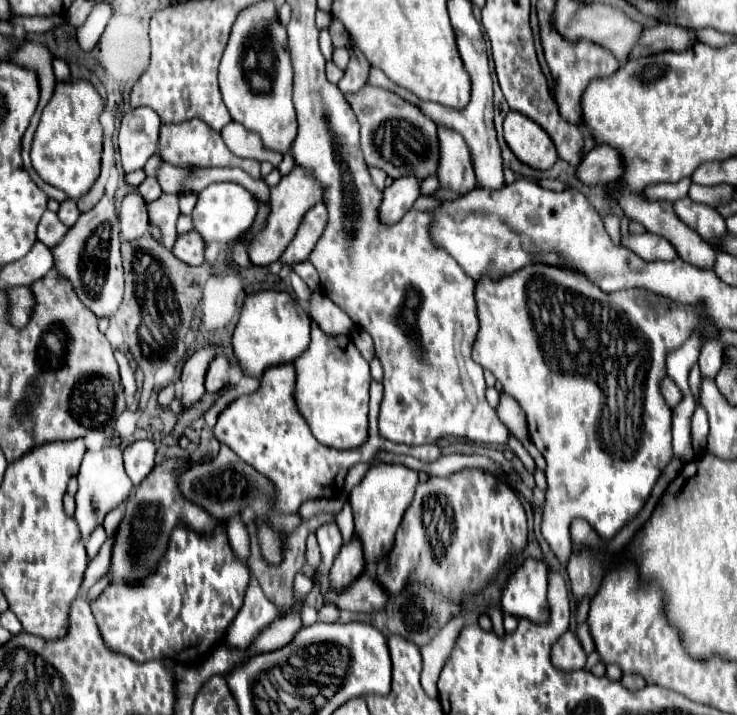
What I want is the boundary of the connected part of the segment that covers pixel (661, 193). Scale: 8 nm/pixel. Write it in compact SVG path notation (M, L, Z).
M684 177L678 183L656 183L646 187L643 194L646 198L652 200L678 201L688 195L690 189L690 179Z

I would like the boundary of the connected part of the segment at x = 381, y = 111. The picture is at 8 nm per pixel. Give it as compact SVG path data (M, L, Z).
M362 87L346 99L358 117L362 153L368 165L384 169L392 179L404 175L414 175L418 179L436 175L436 165L440 161L438 127L420 111L420 107L380 87Z

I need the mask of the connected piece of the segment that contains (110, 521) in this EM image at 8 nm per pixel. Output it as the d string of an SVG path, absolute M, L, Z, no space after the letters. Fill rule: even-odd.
M116 507L116 511L112 511L112 513L106 515L106 519L104 519L104 529L106 529L108 535L114 535L120 519L122 519L122 509L120 509L120 507Z

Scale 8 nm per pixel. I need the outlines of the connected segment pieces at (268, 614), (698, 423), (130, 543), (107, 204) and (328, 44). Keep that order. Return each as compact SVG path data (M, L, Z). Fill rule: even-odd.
M254 575L248 583L246 599L240 609L240 615L236 621L232 621L232 627L228 627L228 635L224 639L224 645L230 649L248 649L248 645L256 639L260 629L264 629L272 619L280 615L280 607L272 607L268 599L264 599L264 593L260 591L260 585L256 583Z
M698 405L692 417L692 443L694 443L696 455L706 453L706 435L708 435L708 415L704 407Z
M164 459L160 465L156 465L150 473L150 477L140 483L134 493L126 501L126 515L116 531L116 545L112 547L112 561L110 561L110 583L136 583L136 579L146 579L156 571L156 563L160 561L160 555L164 555L164 547L168 547L168 535L172 533L172 527L184 519L188 527L194 531L212 531L216 523L226 527L224 521L210 515L204 507L192 503L186 499L178 487L180 477L190 469L190 459Z
M104 193L96 207L80 215L76 225L54 247L54 261L60 273L72 281L74 291L88 309L98 317L110 317L116 313L122 303L124 277L120 259L120 219L110 193Z
M322 29L319 32L319 46L326 61L330 61L332 59L334 47L332 44L329 31L327 29Z

